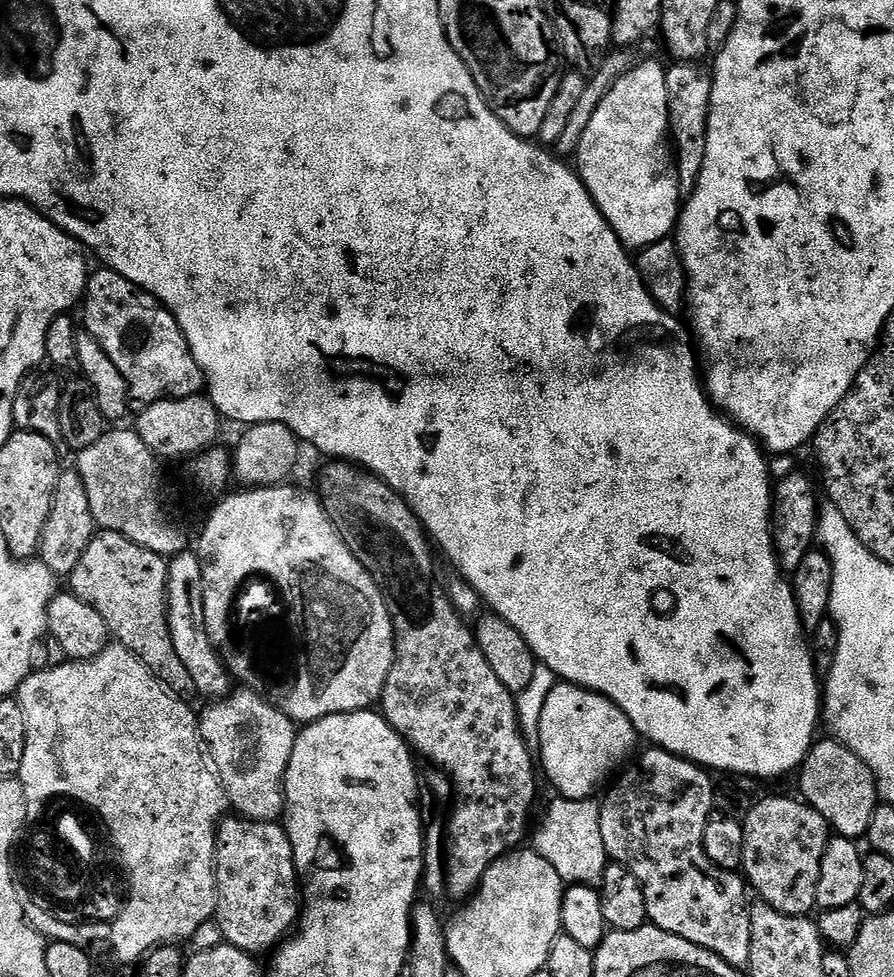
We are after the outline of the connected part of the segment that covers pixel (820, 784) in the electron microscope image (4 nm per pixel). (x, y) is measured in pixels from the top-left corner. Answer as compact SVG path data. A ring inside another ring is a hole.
M827 739L813 743L808 757L798 769L798 777L800 776L801 786L816 795L814 798L811 797L810 803L828 819L829 825L834 826L835 835L848 837L856 842L867 837L868 823L872 821L872 814L878 807L876 779L872 771L864 765L862 758L858 758L839 740ZM835 796L840 800L832 800ZM848 799L856 800L852 808L844 801Z

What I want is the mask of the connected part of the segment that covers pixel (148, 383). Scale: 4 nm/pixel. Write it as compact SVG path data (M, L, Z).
M107 266L99 270L101 272L93 271L88 277L88 289L84 291L82 301L82 309L84 308L82 328L97 340L106 356L114 362L118 374L125 380L129 397L135 403L137 400L138 405L147 406L159 400L182 399L196 394L198 392L196 359L171 312L148 292L143 292L141 288L122 278L122 274L113 272Z

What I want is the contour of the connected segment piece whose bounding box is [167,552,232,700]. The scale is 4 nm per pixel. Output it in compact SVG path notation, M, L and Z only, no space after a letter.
M183 552L169 561L167 594L168 625L171 641L178 658L190 673L197 693L208 700L223 699L232 690L230 678L218 658L206 630L204 612L206 606L202 602L202 574L199 557L191 552Z

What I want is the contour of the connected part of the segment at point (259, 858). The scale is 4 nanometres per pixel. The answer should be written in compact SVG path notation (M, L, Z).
M232 814L232 817L230 816L221 819L216 830L216 914L214 921L220 927L223 939L232 946L237 947L238 950L249 954L268 951L268 953L271 953L277 945L289 939L290 933L297 927L302 911L302 892L298 887L298 873L296 871L296 863L294 862L294 850L290 846L290 838L285 834L283 827L279 823L250 820L241 818L236 814Z

